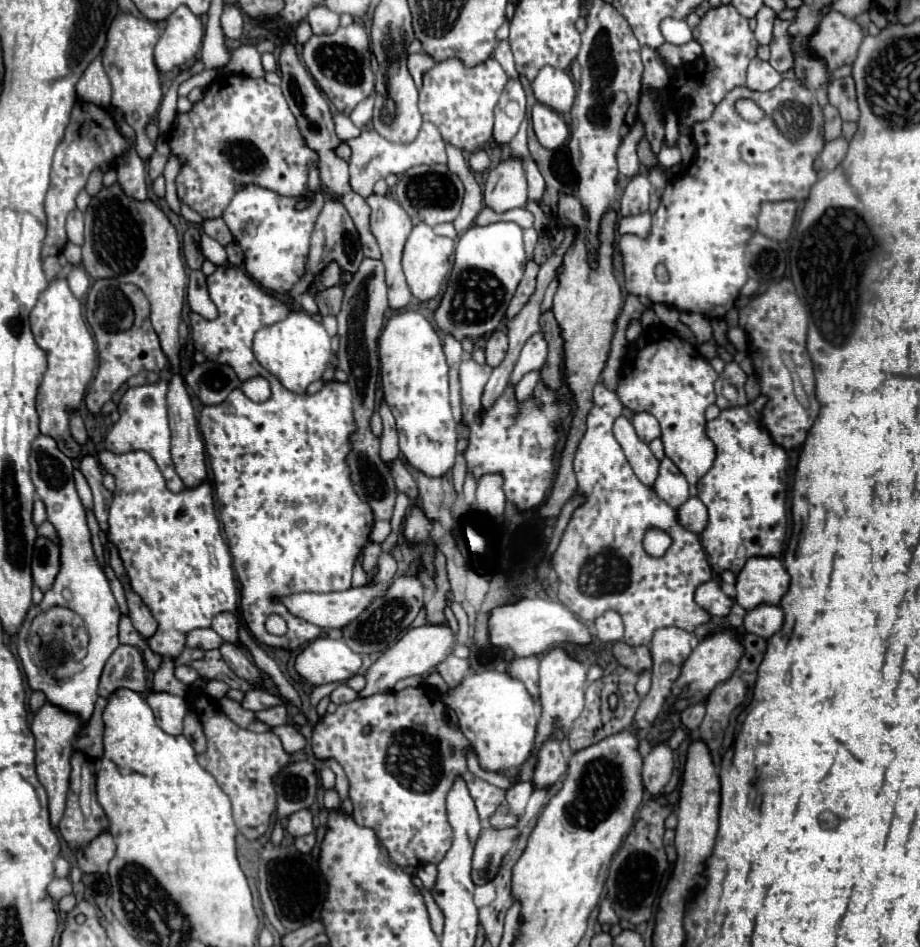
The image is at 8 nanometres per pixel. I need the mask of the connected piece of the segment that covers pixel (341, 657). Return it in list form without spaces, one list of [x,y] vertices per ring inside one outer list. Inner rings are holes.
[[[325,636],[315,638],[301,650],[295,660],[295,670],[311,684],[345,682],[361,668],[361,656],[353,652],[343,640]]]

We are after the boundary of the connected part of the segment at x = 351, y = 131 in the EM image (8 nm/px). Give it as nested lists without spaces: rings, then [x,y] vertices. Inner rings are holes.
[[[335,112],[333,120],[335,120],[337,136],[339,136],[341,140],[349,140],[351,136],[359,136],[359,132],[361,132],[361,130],[351,122],[351,118],[349,118],[349,116],[345,116],[345,114],[341,114],[341,112]]]

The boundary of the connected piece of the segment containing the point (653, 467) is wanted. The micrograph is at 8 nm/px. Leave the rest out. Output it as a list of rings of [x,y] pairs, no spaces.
[[[619,416],[615,420],[615,426],[613,426],[613,434],[615,434],[615,440],[621,444],[625,456],[627,456],[627,462],[631,464],[635,476],[647,484],[647,486],[653,486],[655,478],[657,478],[657,468],[659,468],[659,460],[651,454],[649,446],[639,440],[633,424]]]

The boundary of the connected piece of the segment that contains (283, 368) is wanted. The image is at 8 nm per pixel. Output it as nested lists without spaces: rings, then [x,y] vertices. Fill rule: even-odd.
[[[299,310],[291,312],[281,322],[261,328],[253,340],[253,352],[259,364],[277,376],[287,390],[303,394],[311,382],[323,376],[327,362],[331,360],[331,338],[325,332],[323,324],[315,322],[307,312]]]

